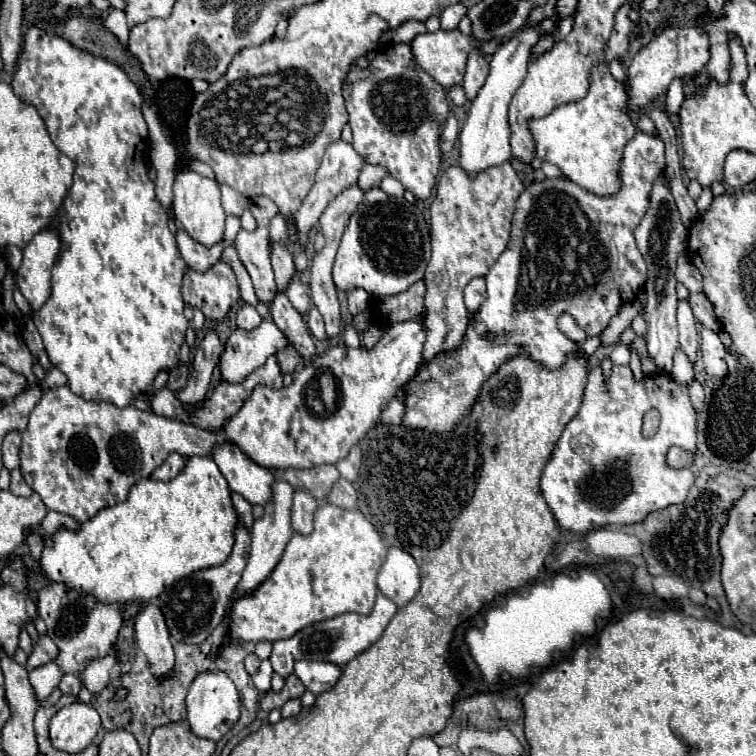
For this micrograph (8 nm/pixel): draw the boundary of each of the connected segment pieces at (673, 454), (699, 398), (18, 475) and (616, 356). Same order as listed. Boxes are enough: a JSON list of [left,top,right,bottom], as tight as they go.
[[666,446,694,468],[688,380,704,410],[10,470,32,496],[610,344,630,366]]

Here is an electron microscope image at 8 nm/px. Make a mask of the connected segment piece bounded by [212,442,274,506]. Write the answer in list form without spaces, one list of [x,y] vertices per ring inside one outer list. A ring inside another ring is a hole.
[[[216,444],[212,460],[224,474],[230,490],[244,496],[246,502],[264,506],[272,498],[274,474],[250,460],[236,444]]]

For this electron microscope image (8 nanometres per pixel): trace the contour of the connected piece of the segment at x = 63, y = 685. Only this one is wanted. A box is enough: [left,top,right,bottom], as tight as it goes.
[60,674,82,696]

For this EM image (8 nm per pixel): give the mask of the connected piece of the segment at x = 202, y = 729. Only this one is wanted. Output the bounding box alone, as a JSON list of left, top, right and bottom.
[186,672,240,742]

